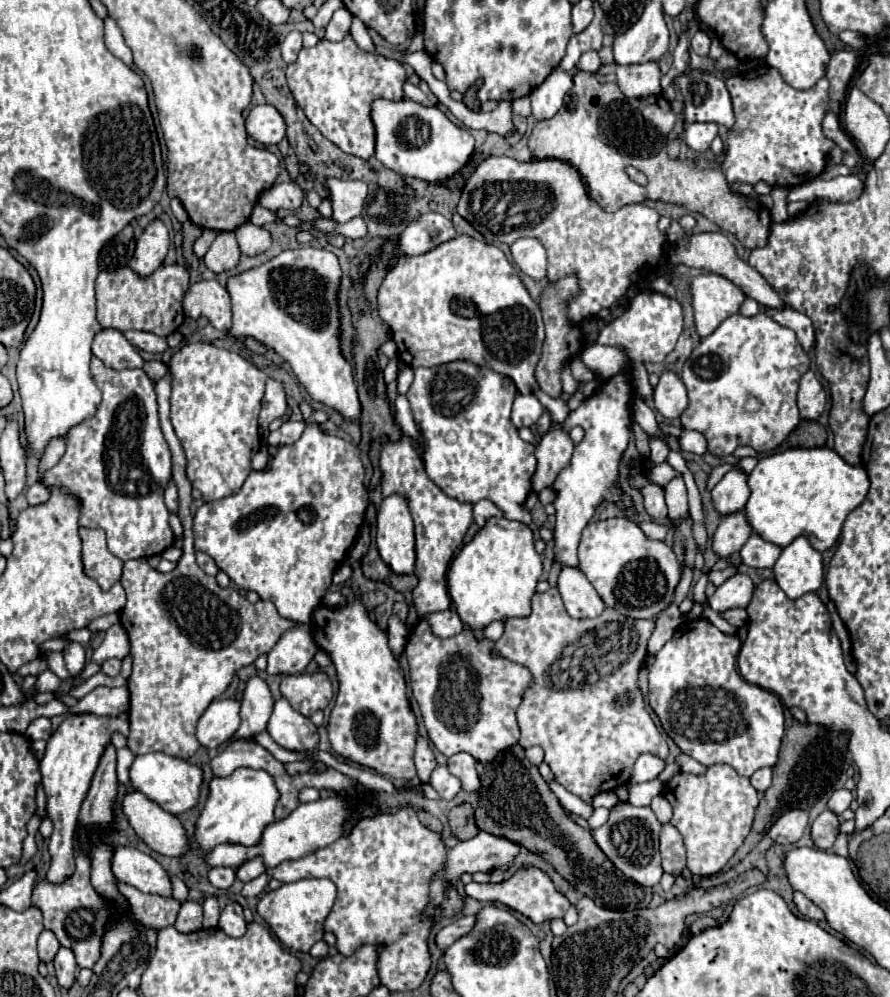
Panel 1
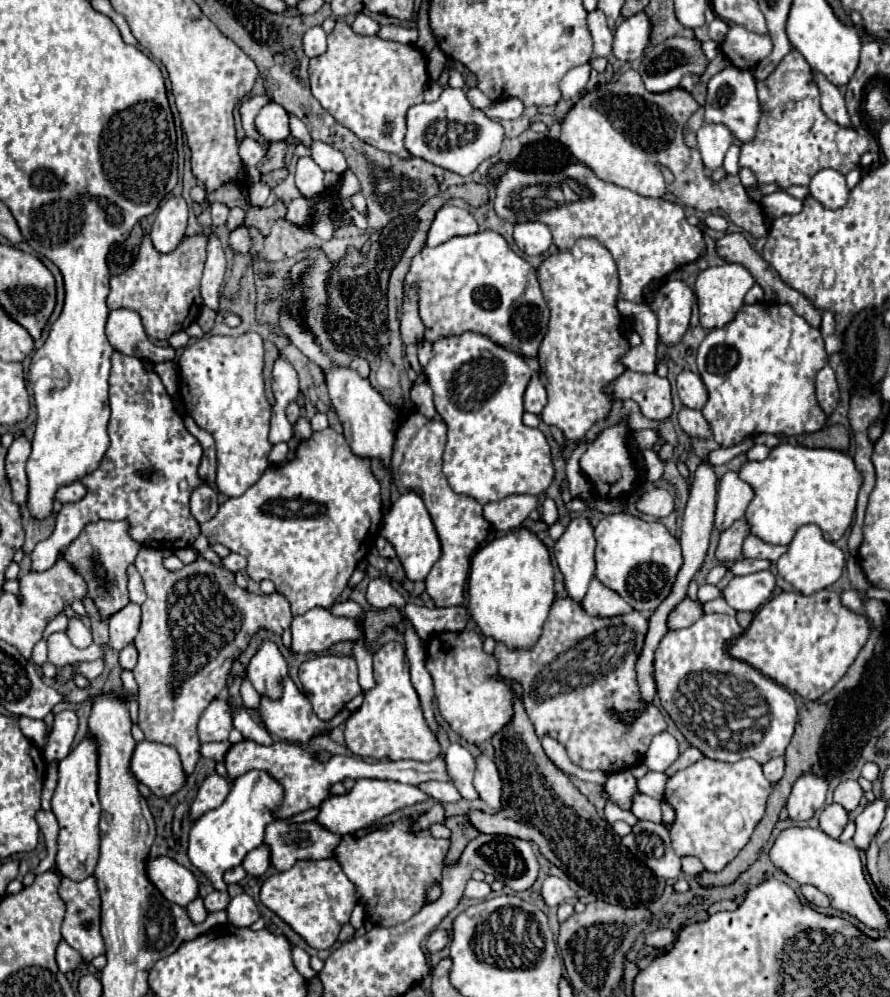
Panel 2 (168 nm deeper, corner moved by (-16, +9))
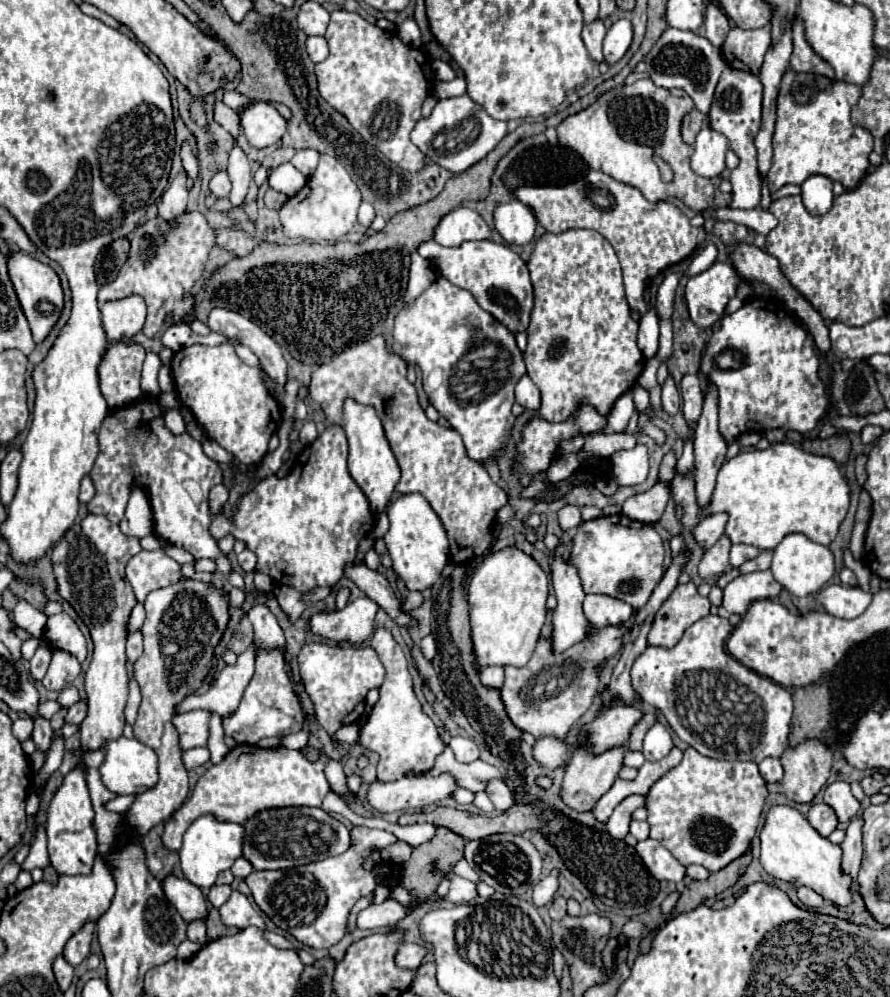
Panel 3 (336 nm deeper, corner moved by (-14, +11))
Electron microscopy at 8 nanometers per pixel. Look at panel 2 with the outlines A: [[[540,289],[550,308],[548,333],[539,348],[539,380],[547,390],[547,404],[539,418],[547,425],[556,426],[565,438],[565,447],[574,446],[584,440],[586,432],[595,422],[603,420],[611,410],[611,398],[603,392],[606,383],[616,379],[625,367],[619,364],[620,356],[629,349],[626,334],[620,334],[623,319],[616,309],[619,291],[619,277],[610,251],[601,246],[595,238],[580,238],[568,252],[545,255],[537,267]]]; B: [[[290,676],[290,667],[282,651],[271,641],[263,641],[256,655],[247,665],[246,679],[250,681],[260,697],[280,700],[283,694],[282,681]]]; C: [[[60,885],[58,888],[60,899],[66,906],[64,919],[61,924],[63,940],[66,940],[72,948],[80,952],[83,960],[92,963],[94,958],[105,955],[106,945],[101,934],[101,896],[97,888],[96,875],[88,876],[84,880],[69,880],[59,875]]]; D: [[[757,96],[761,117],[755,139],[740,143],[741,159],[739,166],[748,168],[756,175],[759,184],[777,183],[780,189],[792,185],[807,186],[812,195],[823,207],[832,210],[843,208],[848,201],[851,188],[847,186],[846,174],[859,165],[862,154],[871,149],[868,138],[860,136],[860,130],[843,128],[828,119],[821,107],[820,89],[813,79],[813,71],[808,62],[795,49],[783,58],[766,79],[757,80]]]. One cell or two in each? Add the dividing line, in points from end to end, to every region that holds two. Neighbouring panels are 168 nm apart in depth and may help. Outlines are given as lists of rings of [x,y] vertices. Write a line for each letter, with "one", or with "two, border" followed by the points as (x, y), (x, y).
A: one
B: one
C: one
D: two, border (845, 175), (837, 169), (825, 167), (820, 169), (811, 178), (808, 186)

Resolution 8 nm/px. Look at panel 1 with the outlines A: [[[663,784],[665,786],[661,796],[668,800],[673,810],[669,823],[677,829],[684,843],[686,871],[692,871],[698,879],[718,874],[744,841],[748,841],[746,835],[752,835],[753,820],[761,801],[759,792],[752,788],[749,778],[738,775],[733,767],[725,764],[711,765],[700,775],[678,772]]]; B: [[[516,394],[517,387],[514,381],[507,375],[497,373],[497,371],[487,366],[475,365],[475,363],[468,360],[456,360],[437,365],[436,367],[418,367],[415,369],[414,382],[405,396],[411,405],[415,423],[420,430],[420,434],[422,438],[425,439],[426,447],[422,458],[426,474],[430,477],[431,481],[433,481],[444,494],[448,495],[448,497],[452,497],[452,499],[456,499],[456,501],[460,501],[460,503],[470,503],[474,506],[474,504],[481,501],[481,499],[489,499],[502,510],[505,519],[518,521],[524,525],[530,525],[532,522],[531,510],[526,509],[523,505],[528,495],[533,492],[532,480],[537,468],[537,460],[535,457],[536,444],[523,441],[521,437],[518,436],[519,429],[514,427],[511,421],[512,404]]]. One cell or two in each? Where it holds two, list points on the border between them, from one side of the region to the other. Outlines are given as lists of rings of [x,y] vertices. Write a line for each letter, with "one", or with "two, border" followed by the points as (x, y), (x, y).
A: one
B: one

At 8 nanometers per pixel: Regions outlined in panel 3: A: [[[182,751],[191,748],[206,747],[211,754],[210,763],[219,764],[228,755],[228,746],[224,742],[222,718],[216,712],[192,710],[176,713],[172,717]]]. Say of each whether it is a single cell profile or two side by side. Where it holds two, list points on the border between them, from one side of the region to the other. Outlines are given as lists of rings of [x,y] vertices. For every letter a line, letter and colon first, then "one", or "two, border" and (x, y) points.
A: two, border (210, 712), (208, 737), (205, 746)

